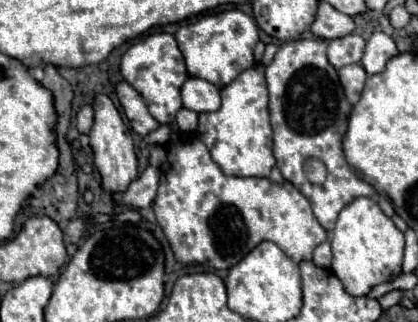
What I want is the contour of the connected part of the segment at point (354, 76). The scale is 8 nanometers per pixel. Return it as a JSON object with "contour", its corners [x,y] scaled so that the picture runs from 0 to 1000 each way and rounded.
{"contour":[[[859,196],[830,202],[821,214],[811,214],[811,239],[816,239],[816,264],[825,276],[825,295],[835,307],[840,326],[849,326],[868,289],[873,252],[878,252],[878,227]]]}

